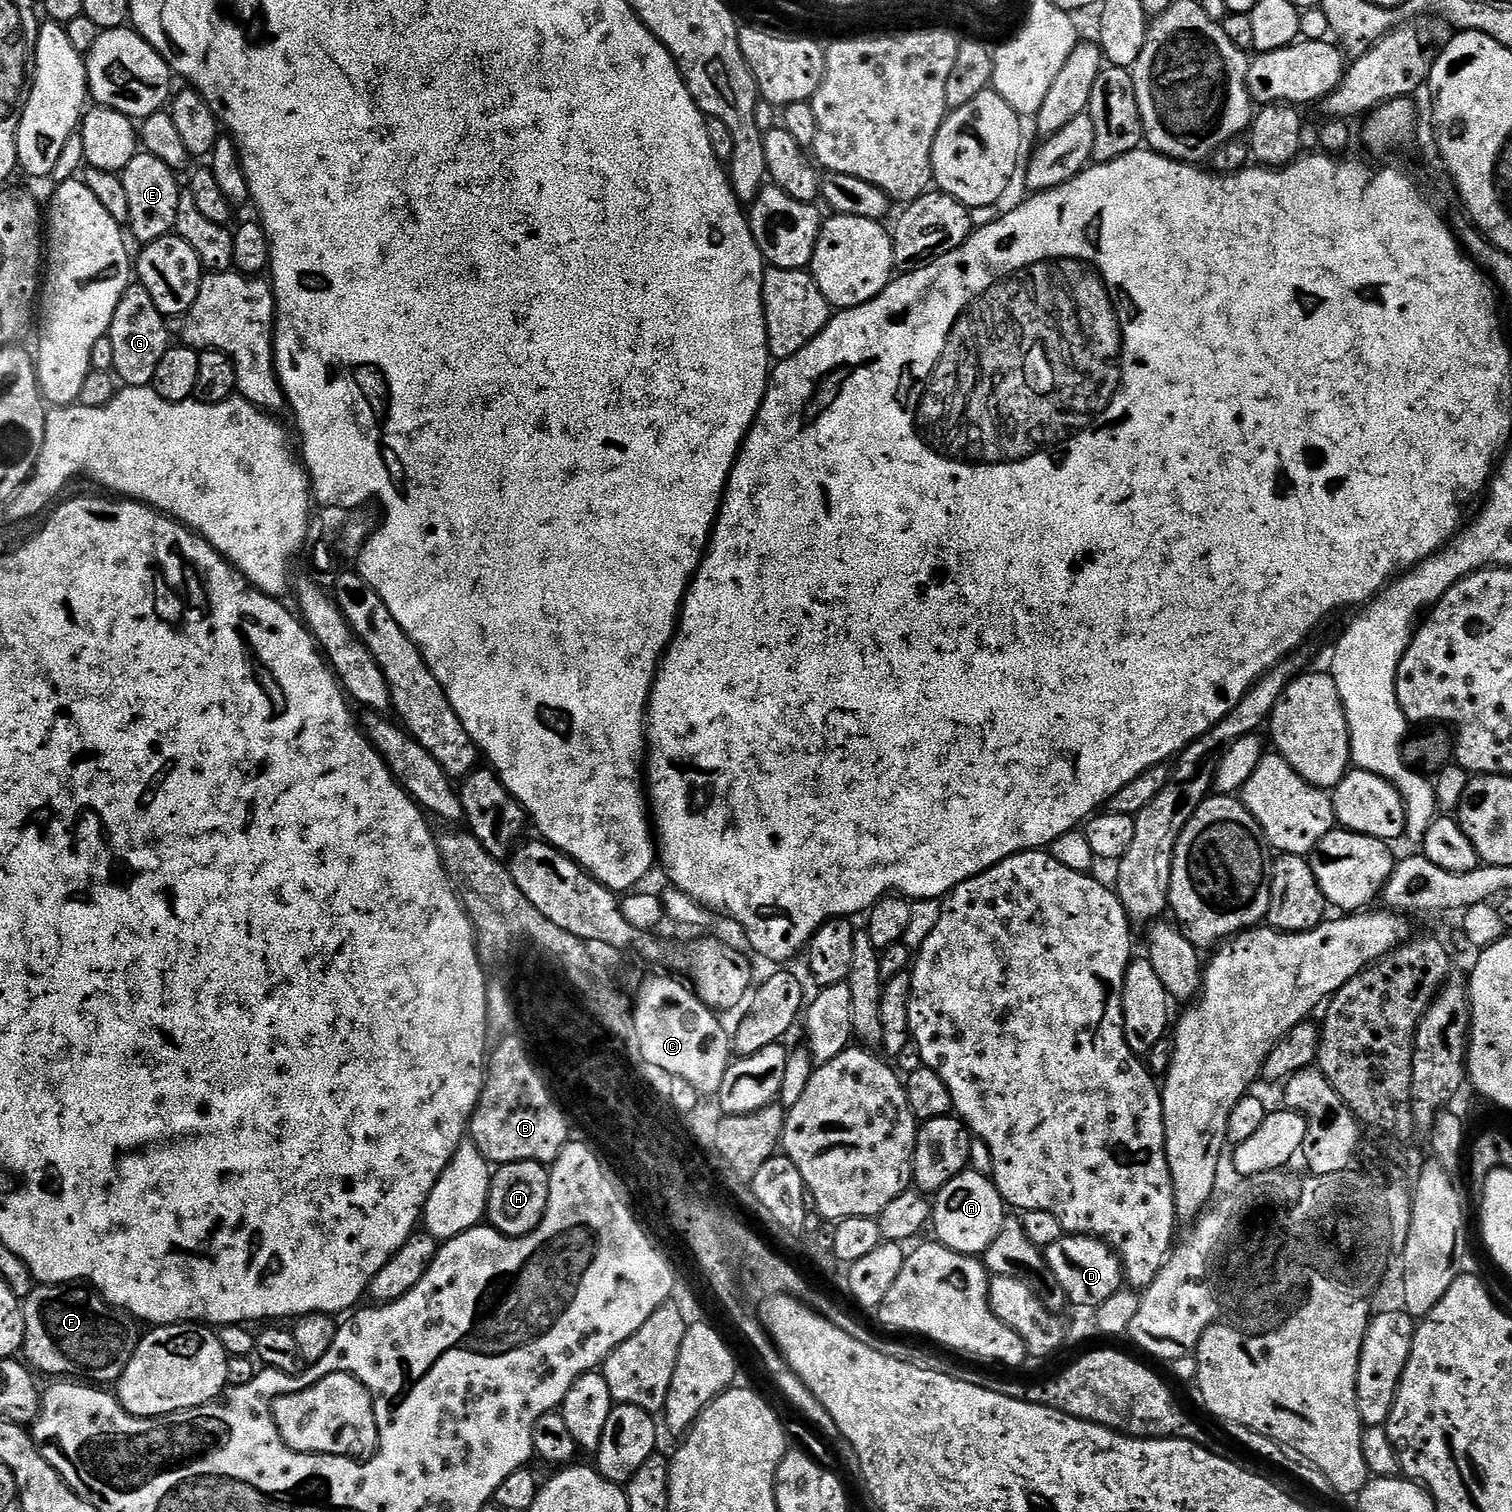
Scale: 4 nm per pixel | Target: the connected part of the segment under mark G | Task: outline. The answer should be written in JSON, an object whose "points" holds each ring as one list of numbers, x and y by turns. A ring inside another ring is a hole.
{"points":[[129,286,114,310,108,327,108,348,112,351,112,367,115,379,129,388,146,388,152,383,154,370,162,360,162,354,170,347,165,317,154,306,146,290,139,286]]}

